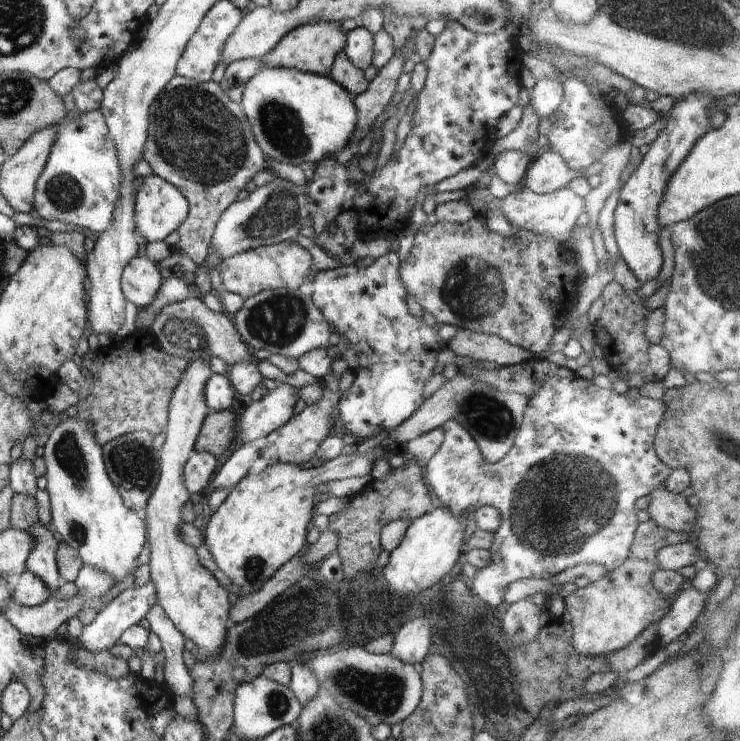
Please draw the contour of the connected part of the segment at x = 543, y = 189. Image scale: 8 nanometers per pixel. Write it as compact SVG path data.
M544 148L530 163L522 186L536 194L553 193L566 188L578 176L560 154Z

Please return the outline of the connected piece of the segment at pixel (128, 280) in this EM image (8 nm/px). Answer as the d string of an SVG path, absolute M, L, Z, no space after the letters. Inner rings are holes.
M139 253L124 267L121 289L125 300L139 309L148 307L161 287L163 277L156 262Z

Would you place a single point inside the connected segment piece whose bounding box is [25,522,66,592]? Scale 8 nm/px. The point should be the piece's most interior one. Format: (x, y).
(41, 561)

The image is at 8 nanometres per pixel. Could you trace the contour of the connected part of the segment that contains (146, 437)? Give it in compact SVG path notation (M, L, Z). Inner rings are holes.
M139 430L123 434L101 446L108 476L116 484L123 503L128 509L142 513L154 492L160 474L159 453L154 448L153 438L149 432Z

